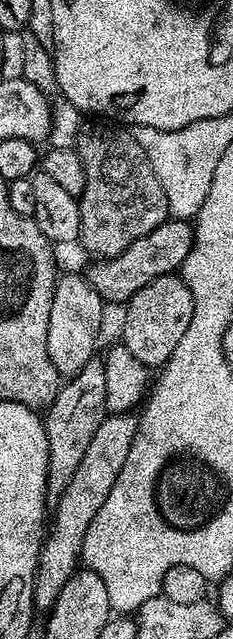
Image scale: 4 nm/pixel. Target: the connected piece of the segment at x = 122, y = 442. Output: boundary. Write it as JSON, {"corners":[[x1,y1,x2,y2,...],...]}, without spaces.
{"corners":[[115,413,105,417,96,430,90,446,84,454,75,474,57,499,54,520,50,522,45,540,41,544,39,570,36,572,35,588,32,591,33,607,47,613,57,601,58,594,79,569,86,531,94,516,106,502,110,489,117,481,118,473,125,465,132,439,136,436,137,419,129,413]]}

